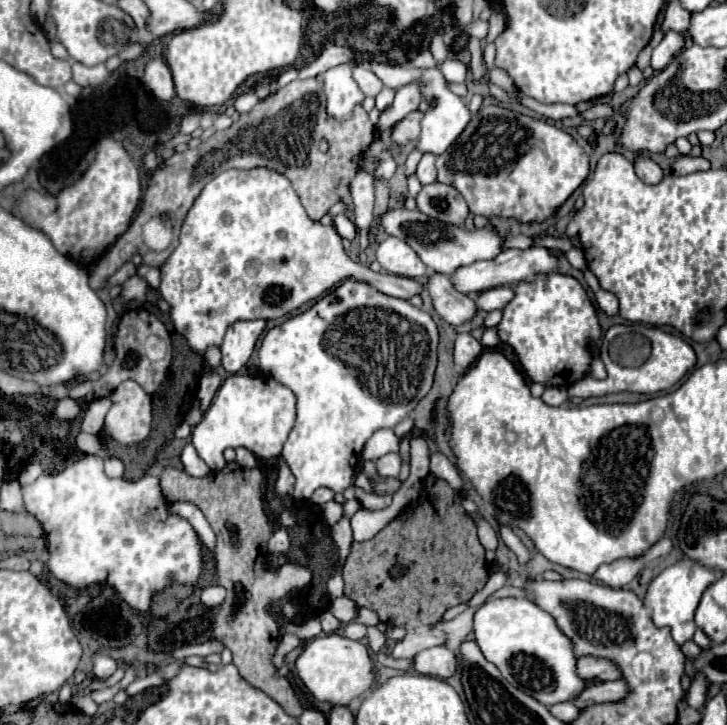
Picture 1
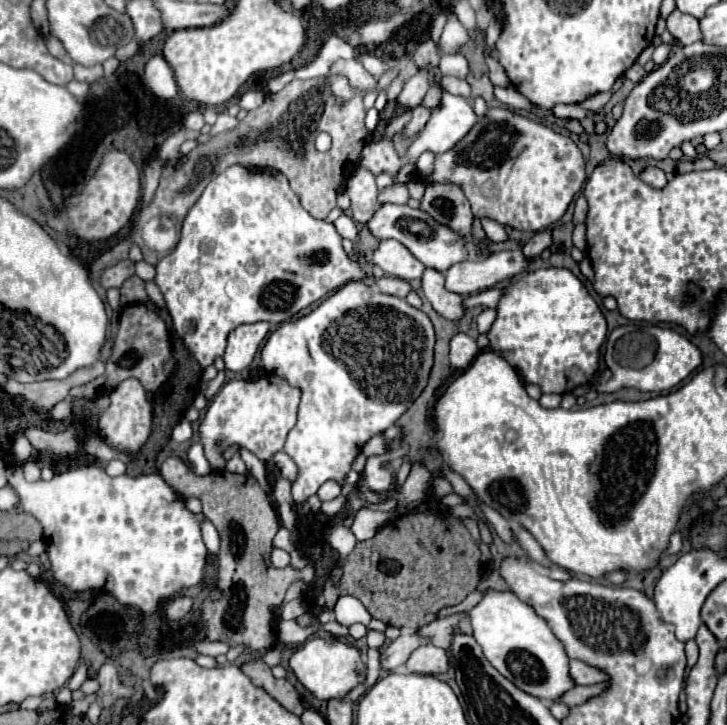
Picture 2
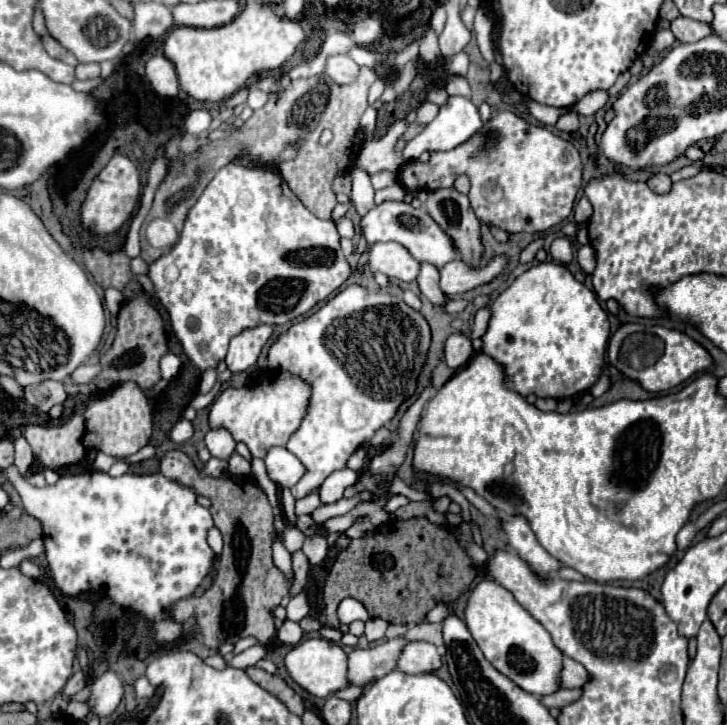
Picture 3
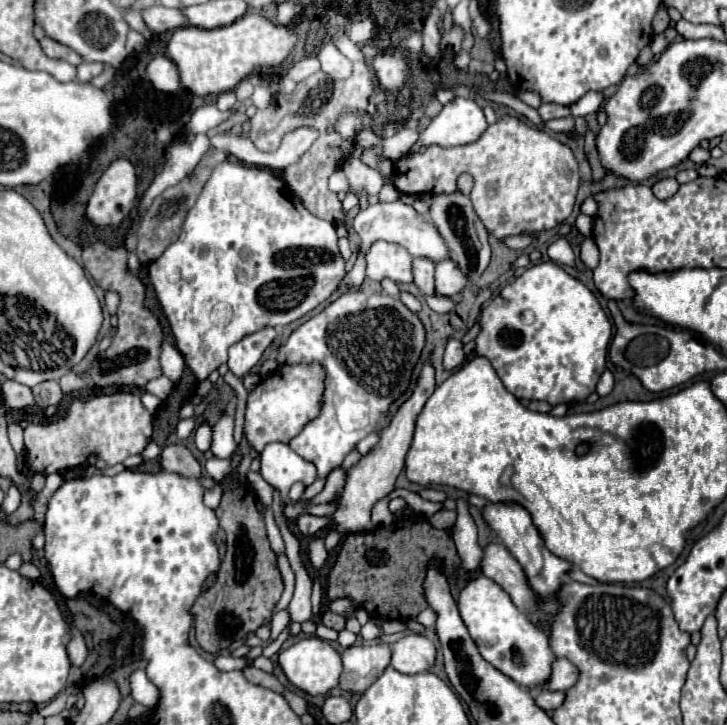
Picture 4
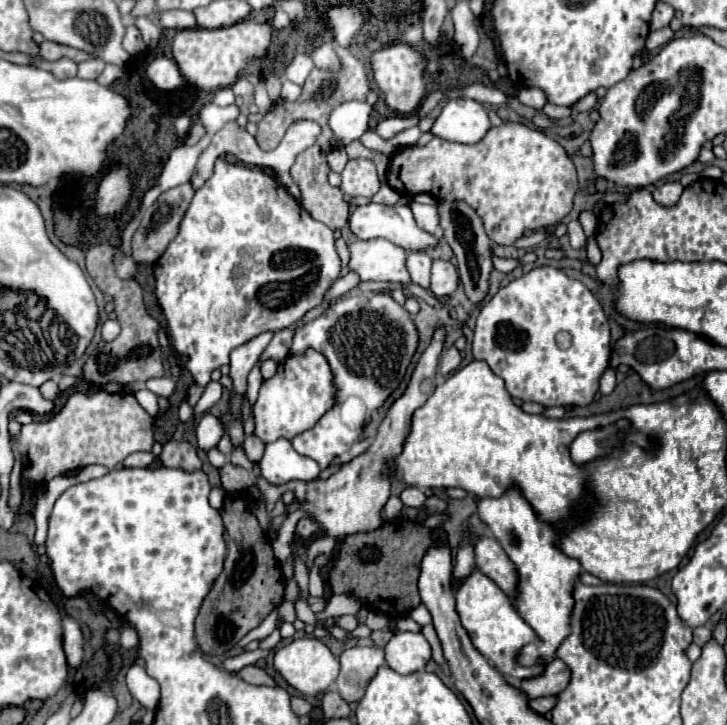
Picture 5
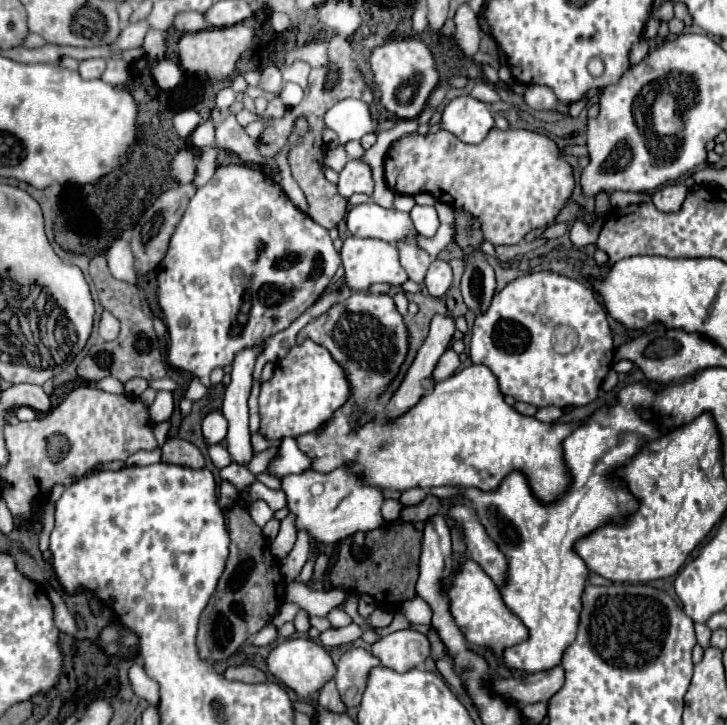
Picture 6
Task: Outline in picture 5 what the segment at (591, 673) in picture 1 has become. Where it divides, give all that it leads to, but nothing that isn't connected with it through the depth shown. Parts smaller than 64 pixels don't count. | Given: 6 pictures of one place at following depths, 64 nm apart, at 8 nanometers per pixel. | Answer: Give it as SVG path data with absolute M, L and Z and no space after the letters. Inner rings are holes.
M554 658L542 674L534 676L534 678L526 678L516 682L516 686L530 698L542 698L542 696L558 696L570 682L570 670L568 666L560 660Z

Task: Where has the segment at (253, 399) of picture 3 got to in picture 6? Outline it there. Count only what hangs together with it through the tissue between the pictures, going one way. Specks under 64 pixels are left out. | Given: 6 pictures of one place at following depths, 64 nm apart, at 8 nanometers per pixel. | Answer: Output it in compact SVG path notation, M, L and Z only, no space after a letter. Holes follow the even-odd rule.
M306 338L306 342L290 348L290 352L276 364L272 380L264 382L260 388L260 434L270 440L278 440L314 432L348 400L350 380L346 378L346 370L342 370L342 366L330 358L330 352L324 346L318 346Z

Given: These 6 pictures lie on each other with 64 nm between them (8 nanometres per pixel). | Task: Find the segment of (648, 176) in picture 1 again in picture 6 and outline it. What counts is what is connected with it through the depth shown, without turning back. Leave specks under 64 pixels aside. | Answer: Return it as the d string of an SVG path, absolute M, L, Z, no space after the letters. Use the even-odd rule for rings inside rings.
M672 184L656 190L652 196L652 204L662 212L678 212L686 196L688 196L688 188L684 184Z

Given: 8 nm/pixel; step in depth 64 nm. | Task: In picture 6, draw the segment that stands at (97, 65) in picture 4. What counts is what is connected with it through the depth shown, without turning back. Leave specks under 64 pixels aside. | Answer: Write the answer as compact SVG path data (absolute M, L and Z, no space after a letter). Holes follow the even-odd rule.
M90 58L90 60L82 60L80 62L80 76L82 78L100 78L102 72L106 68L106 60L104 58Z

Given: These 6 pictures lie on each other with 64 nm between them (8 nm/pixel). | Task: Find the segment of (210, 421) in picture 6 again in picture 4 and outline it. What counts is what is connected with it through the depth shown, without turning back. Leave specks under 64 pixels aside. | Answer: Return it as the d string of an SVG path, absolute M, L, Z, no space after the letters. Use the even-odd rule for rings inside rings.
M202 422L198 428L196 428L196 446L200 452L208 452L210 446L212 446L212 426L208 422Z

